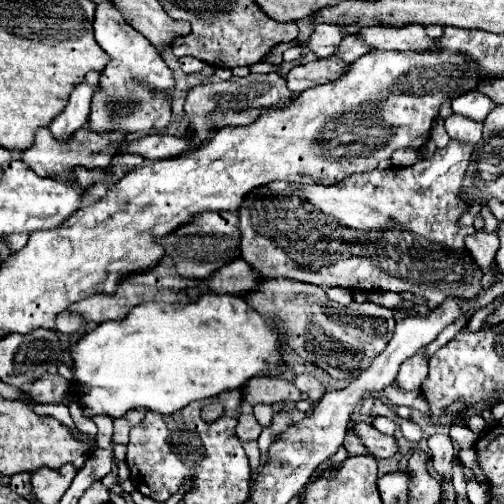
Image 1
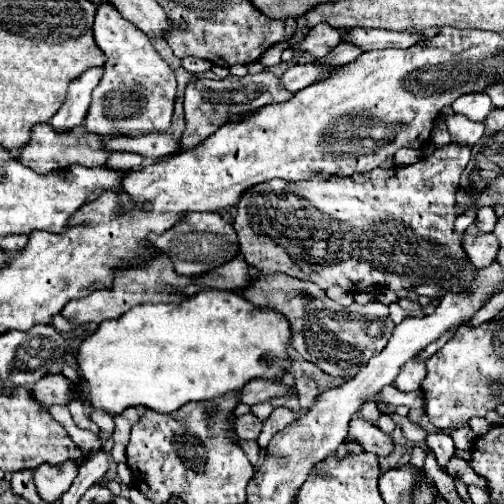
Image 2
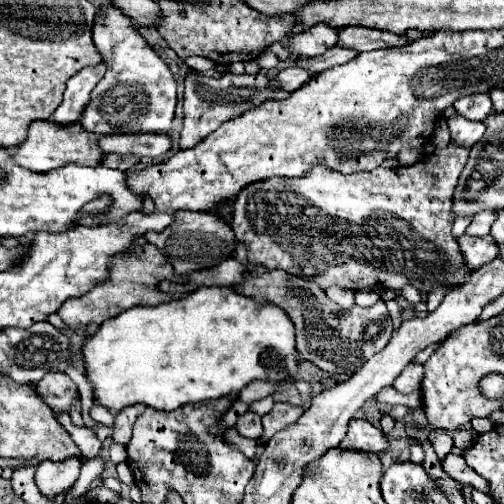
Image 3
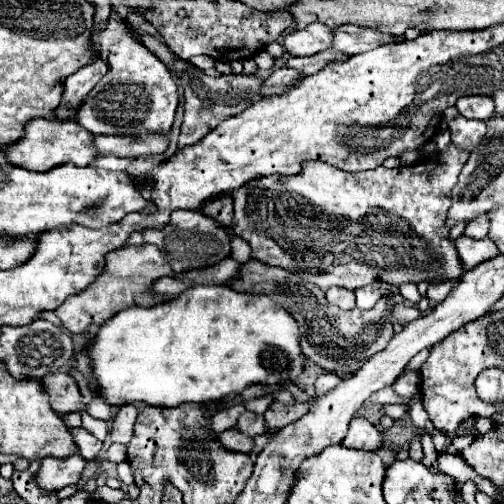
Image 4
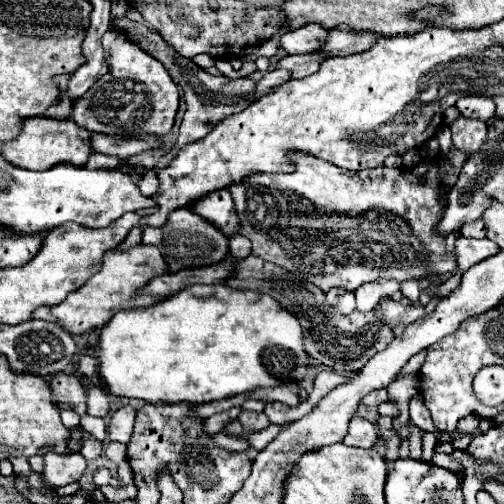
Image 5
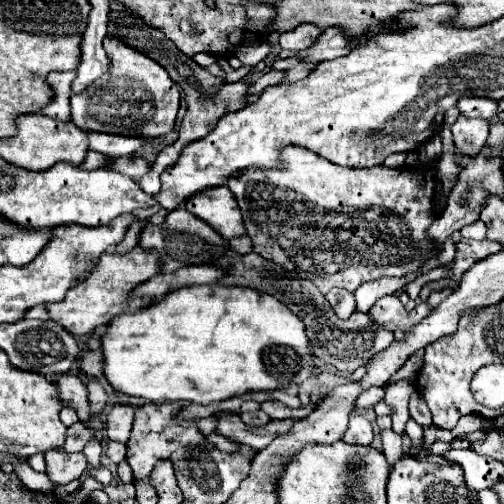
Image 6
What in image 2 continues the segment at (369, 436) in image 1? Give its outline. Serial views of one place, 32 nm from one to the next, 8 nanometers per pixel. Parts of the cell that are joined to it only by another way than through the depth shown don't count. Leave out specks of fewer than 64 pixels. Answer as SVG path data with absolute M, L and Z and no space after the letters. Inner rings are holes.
M354 418L350 420L350 428L348 428L348 438L344 440L344 444L340 448L346 450L346 446L350 442L356 442L362 446L362 450L372 452L376 456L386 456L392 452L392 440L388 434L384 434L378 426L362 420L362 418Z

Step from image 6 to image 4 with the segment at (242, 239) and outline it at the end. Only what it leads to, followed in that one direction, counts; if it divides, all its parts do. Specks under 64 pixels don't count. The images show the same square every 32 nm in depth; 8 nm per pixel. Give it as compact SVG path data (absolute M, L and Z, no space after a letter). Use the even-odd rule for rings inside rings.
M232 236L232 254L236 262L246 262L250 258L250 244L246 240L240 240L240 236Z

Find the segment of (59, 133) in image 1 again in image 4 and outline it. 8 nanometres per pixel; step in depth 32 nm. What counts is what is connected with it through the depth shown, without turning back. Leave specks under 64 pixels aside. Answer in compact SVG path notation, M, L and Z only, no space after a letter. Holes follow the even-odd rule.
M90 38L88 42L88 50L92 52L92 64L86 64L84 68L80 68L78 72L74 72L72 76L68 76L66 84L64 84L64 98L62 104L56 110L56 118L58 120L68 120L74 116L74 110L84 102L86 94L96 86L96 82L108 72L108 66L104 64L100 50L96 46L96 42Z

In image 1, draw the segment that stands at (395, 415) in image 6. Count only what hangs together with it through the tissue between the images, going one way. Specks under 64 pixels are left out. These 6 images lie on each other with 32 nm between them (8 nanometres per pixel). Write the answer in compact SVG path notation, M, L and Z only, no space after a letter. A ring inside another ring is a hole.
M422 350L400 366L396 386L402 390L420 390L420 384L424 382L426 376L428 376L428 358Z

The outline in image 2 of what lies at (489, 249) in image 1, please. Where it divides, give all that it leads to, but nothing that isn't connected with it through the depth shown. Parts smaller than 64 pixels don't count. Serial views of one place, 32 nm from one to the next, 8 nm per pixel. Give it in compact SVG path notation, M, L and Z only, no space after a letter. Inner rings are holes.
M464 234L462 248L474 268L490 266L496 260L496 252L498 252L498 244L492 234L478 234L478 236Z

